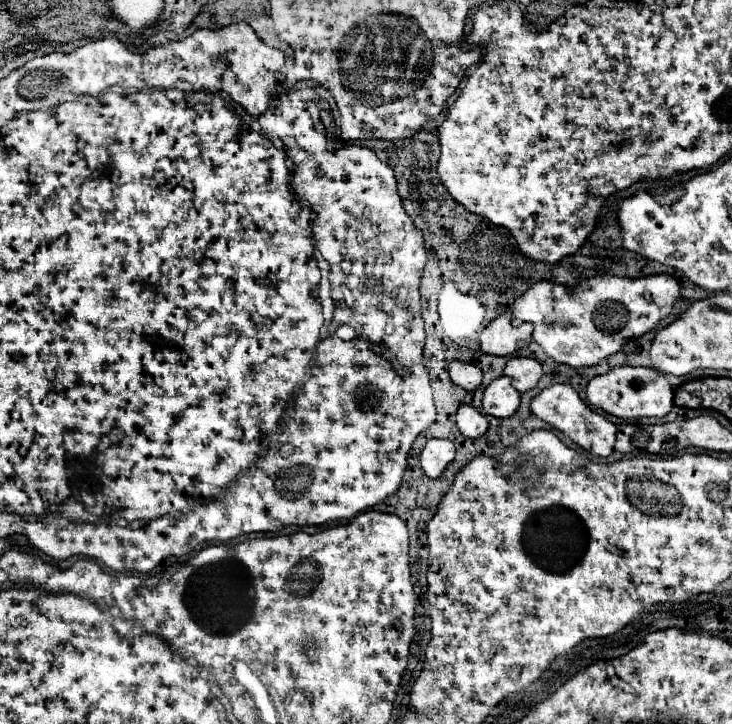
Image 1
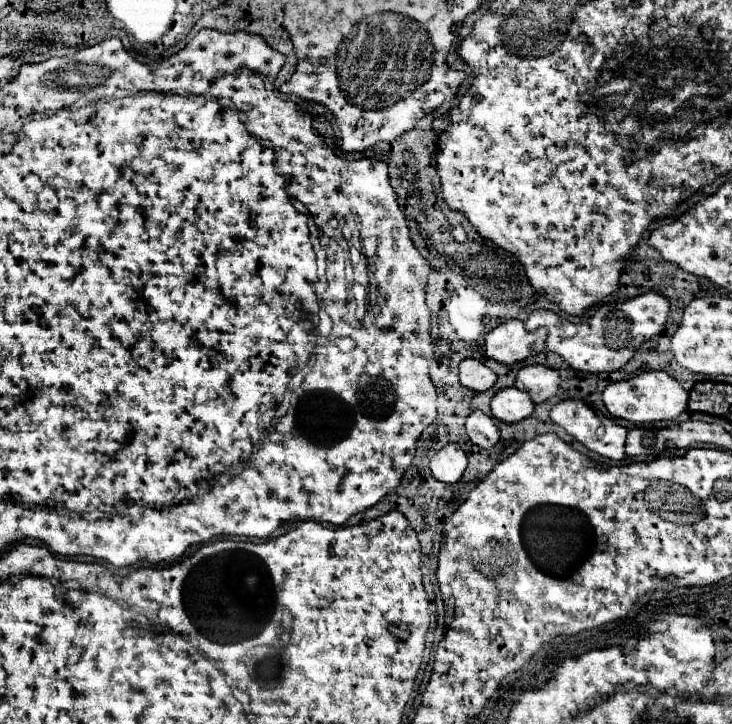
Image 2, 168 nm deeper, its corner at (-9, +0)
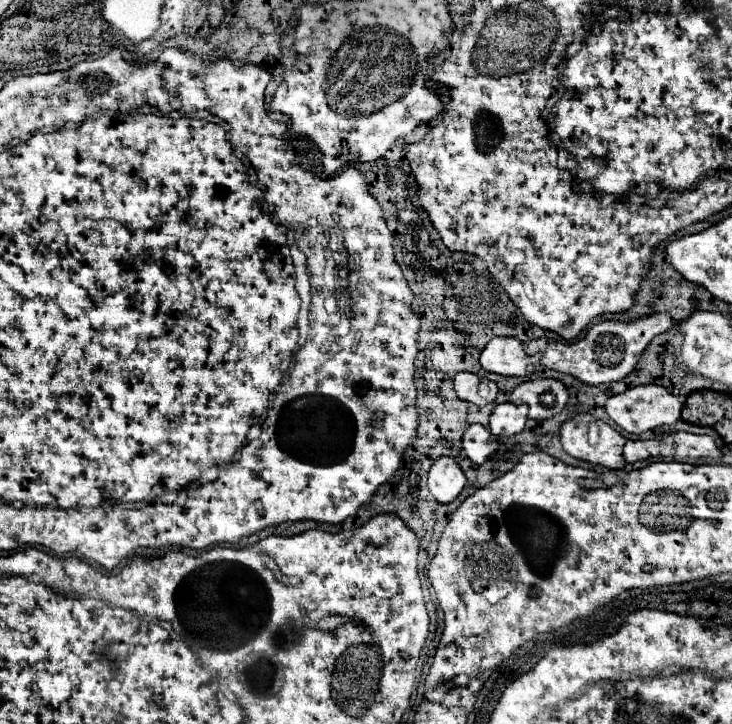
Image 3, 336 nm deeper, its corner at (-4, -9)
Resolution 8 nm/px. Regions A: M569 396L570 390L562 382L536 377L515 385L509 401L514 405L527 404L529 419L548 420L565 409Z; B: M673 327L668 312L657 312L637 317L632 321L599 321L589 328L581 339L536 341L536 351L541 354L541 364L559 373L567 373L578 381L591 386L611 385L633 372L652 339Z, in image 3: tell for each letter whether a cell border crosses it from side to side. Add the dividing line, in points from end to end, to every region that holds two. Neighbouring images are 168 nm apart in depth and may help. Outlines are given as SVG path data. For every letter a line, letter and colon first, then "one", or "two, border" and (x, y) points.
A: one
B: one

